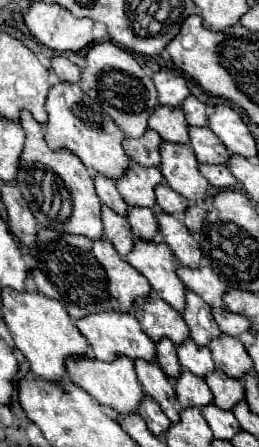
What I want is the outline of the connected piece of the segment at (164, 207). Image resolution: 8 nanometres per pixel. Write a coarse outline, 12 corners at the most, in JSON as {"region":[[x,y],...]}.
{"region":[[166,184],[156,188],[156,204],[166,214],[182,214],[190,206]]}

